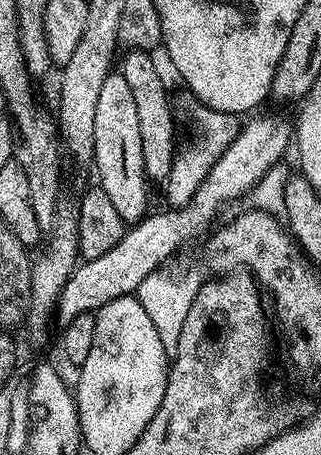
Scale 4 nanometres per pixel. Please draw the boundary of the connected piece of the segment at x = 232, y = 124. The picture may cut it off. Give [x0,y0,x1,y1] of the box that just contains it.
[166,95,242,206]

